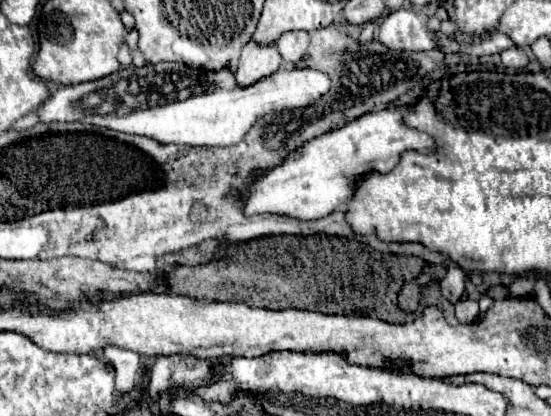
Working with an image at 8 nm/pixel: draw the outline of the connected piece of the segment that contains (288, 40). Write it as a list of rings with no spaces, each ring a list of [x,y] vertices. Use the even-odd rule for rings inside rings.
[[[292,30],[292,32],[284,32],[278,40],[276,40],[276,46],[282,54],[282,58],[286,62],[298,62],[306,48],[308,48],[308,42],[310,42],[310,36],[308,32],[304,30]]]

